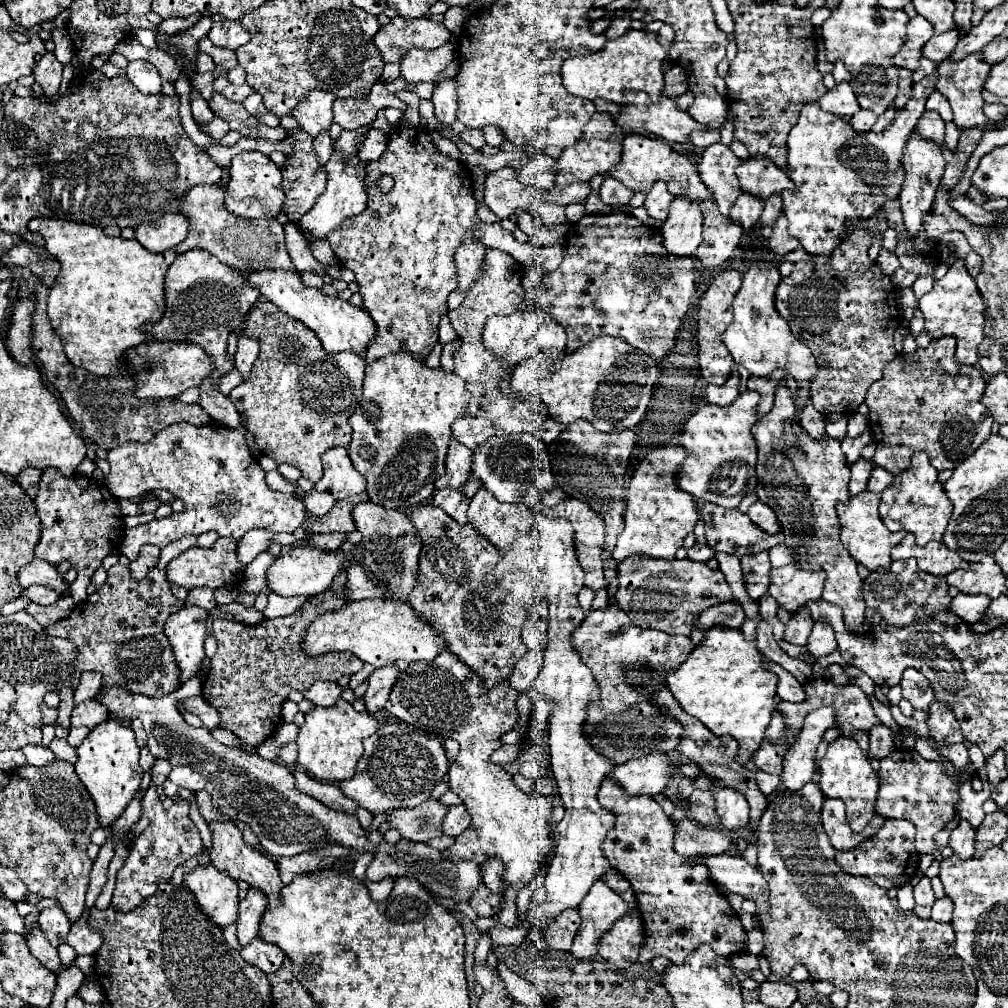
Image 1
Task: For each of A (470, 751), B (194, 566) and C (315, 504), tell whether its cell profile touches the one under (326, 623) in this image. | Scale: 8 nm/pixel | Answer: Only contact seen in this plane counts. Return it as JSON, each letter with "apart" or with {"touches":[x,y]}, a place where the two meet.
{"A":{"touches":[429,660]},"B":"apart","C":"apart"}

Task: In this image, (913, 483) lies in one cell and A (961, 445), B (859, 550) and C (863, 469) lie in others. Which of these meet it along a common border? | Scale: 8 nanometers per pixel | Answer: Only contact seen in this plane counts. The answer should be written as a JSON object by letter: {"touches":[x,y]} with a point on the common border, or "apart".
{"A":{"touches":[928,459]},"B":{"touches":[883,521]},"C":"apart"}

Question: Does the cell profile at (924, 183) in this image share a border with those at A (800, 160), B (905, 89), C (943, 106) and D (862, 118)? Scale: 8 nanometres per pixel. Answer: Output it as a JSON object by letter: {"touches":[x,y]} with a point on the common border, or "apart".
{"A":{"touches":[900,162]},"B":"apart","C":"apart","D":"apart"}

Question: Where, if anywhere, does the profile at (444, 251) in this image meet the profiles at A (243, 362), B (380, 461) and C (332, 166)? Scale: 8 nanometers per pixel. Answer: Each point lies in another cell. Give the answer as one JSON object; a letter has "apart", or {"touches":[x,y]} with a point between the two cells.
{"A":"apart","B":{"touches":[399,351]},"C":{"touches":[365,203]}}

